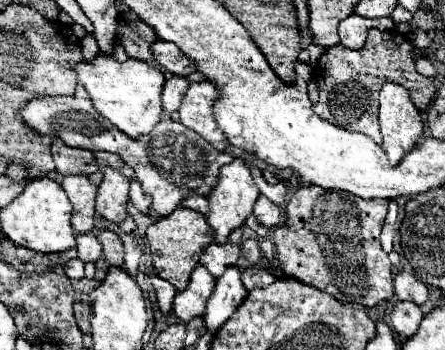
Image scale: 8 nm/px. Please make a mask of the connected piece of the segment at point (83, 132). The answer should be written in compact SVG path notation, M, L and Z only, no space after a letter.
M77 84L73 96L39 97L29 101L21 109L21 115L25 123L41 135L53 133L71 147L89 149L93 153L111 151L119 155L135 171L135 177L143 185L143 193L151 195L153 203L149 207L149 215L153 219L171 215L189 195L207 197L219 181L221 167L235 159L231 153L217 151L213 145L203 141L203 137L199 137L193 129L171 119L161 119L151 133L131 139L93 109L93 103L81 84Z

